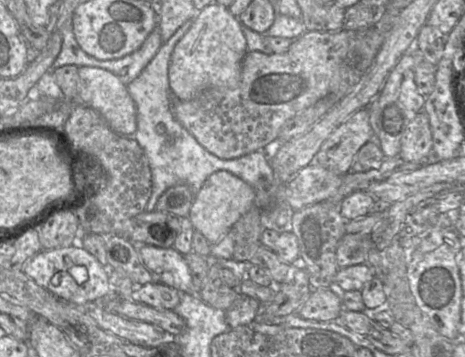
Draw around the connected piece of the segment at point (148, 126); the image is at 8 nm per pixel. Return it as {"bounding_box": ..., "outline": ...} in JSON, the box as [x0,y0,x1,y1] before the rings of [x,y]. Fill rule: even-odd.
{"bounding_box":[127,20,294,231],"outline":[[[188,20],[180,26],[170,39],[161,45],[140,75],[127,85],[127,90],[136,107],[137,130],[135,140],[144,150],[152,174],[152,192],[145,211],[154,211],[159,197],[174,185],[186,184],[195,198],[205,180],[212,173],[225,170],[239,177],[255,190],[254,206],[266,210],[267,228],[291,231],[291,216],[294,211],[287,202],[275,203],[275,192],[283,184],[274,175],[270,166],[270,152],[275,148],[275,143],[238,158],[222,159],[205,149],[174,117],[168,82],[169,63],[176,43],[188,31],[192,23],[193,20]],[[265,178],[269,179],[272,185],[266,184]]]}

